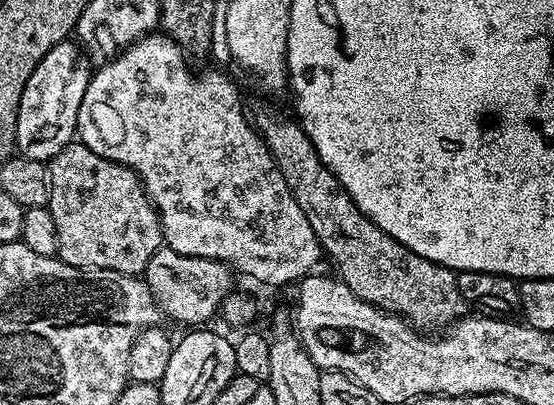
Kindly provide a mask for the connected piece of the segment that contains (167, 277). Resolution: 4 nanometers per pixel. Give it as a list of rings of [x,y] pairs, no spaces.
[[[160,247],[153,259],[149,259],[141,277],[159,305],[160,314],[187,325],[183,327],[206,326],[210,322],[207,320],[220,312],[223,300],[236,288],[236,278],[230,265],[213,259],[181,255],[166,247]]]

